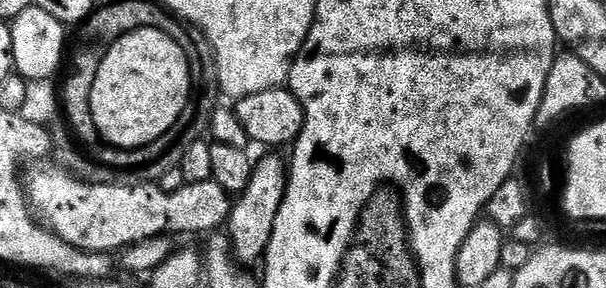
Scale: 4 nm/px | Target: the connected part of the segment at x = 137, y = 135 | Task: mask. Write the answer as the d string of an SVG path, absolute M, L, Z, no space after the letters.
M157 28L125 33L102 53L89 120L99 127L99 140L104 145L145 147L170 130L193 96L193 64L185 53L183 46Z

